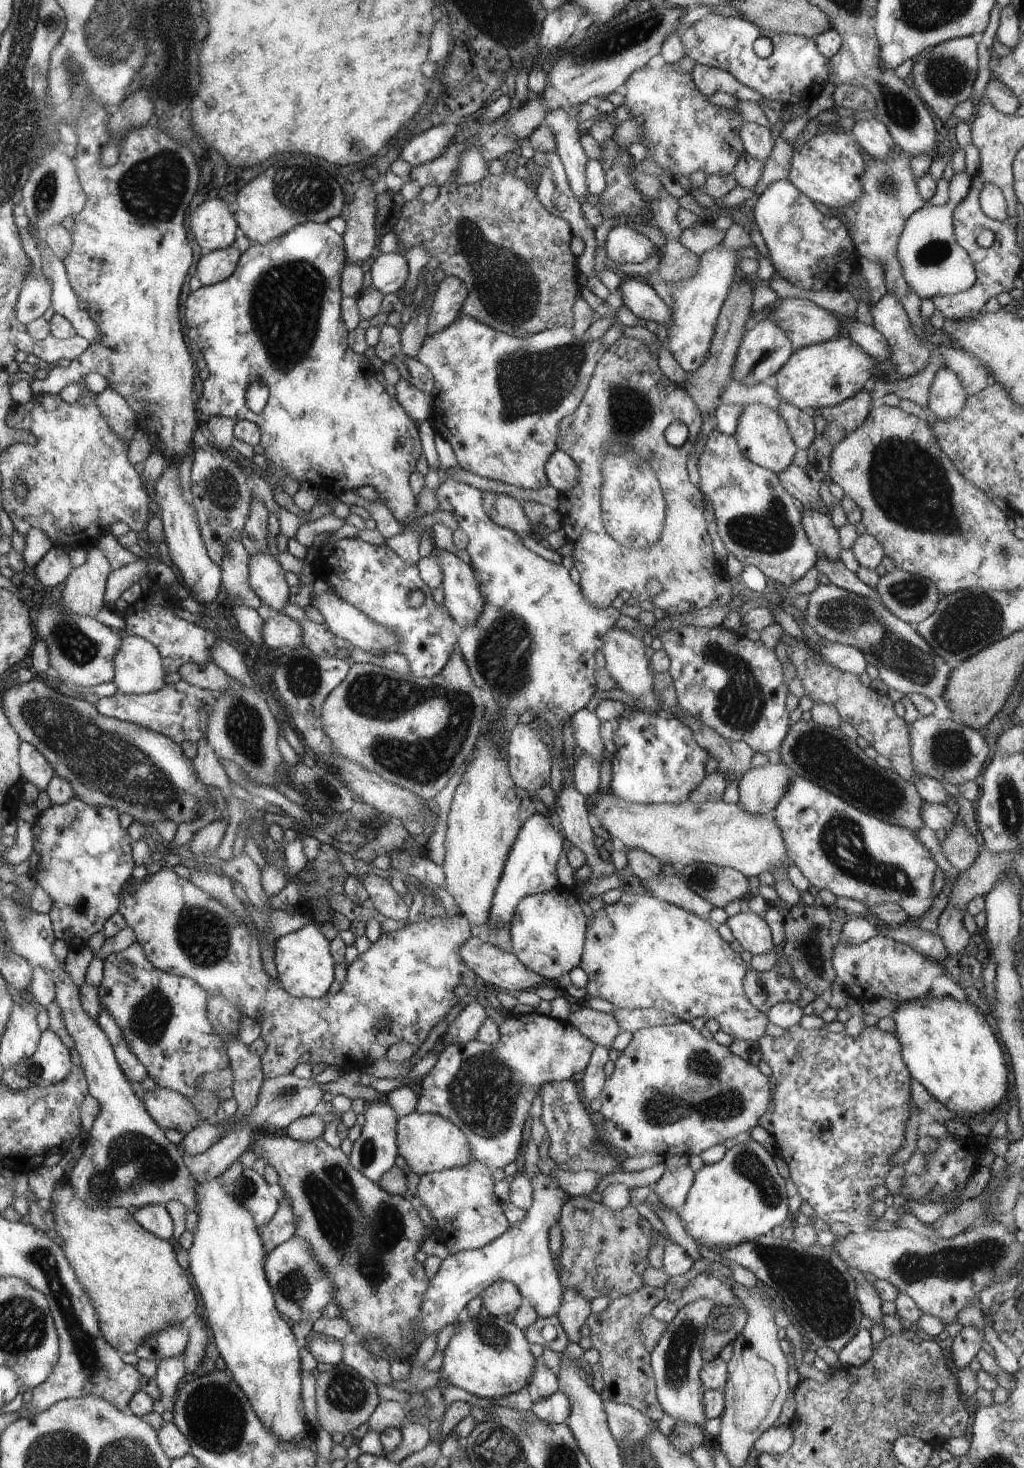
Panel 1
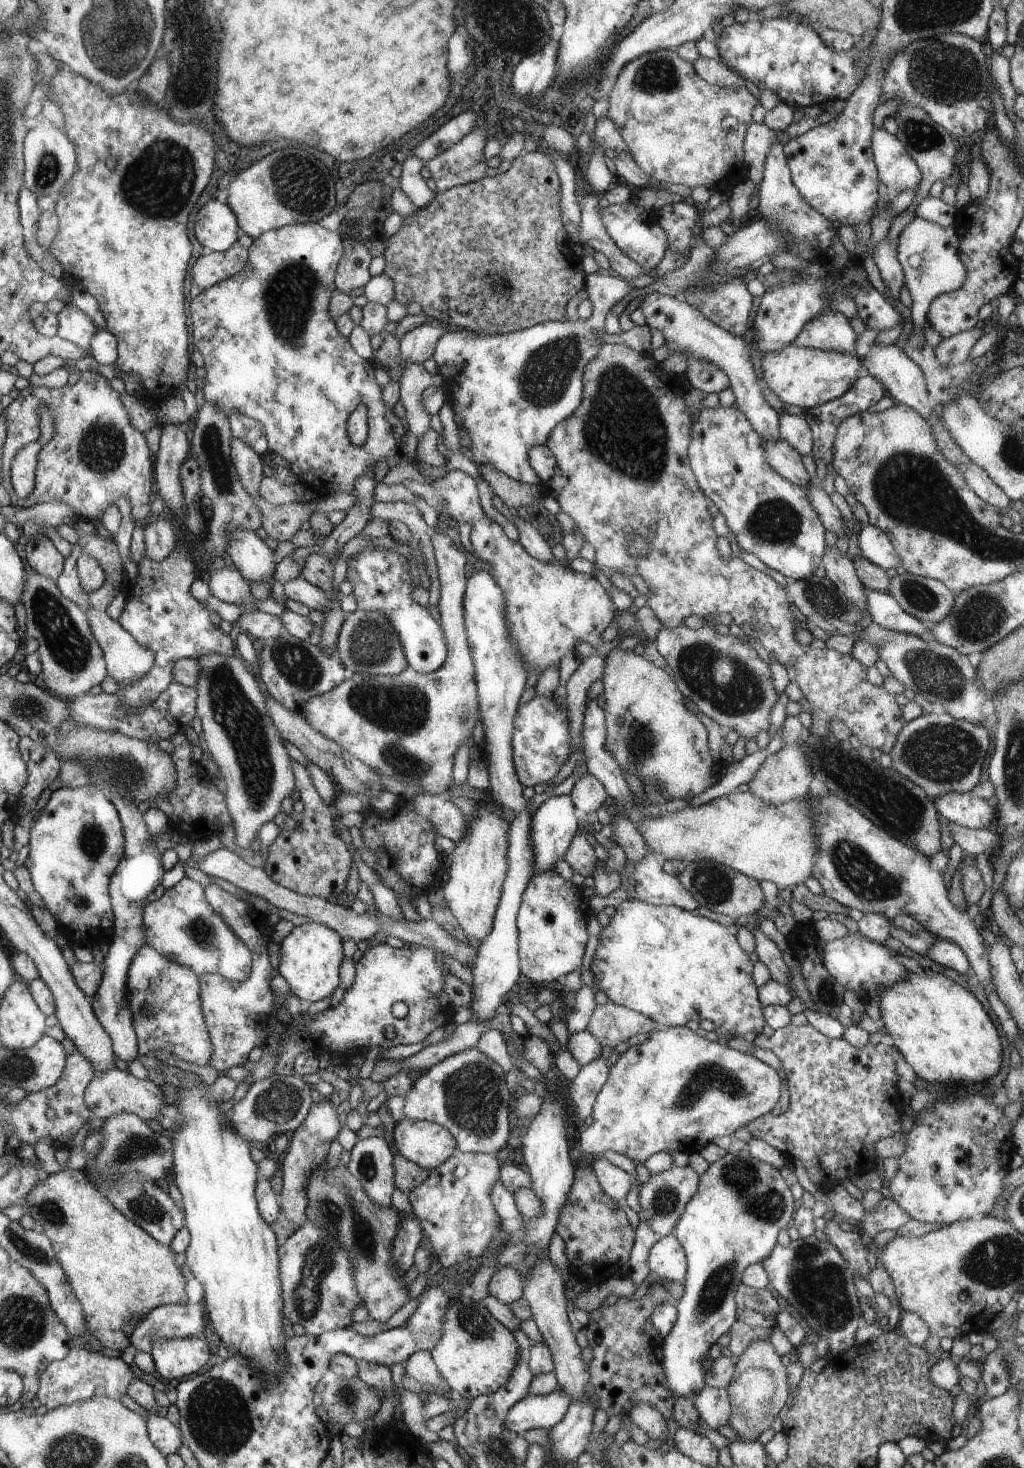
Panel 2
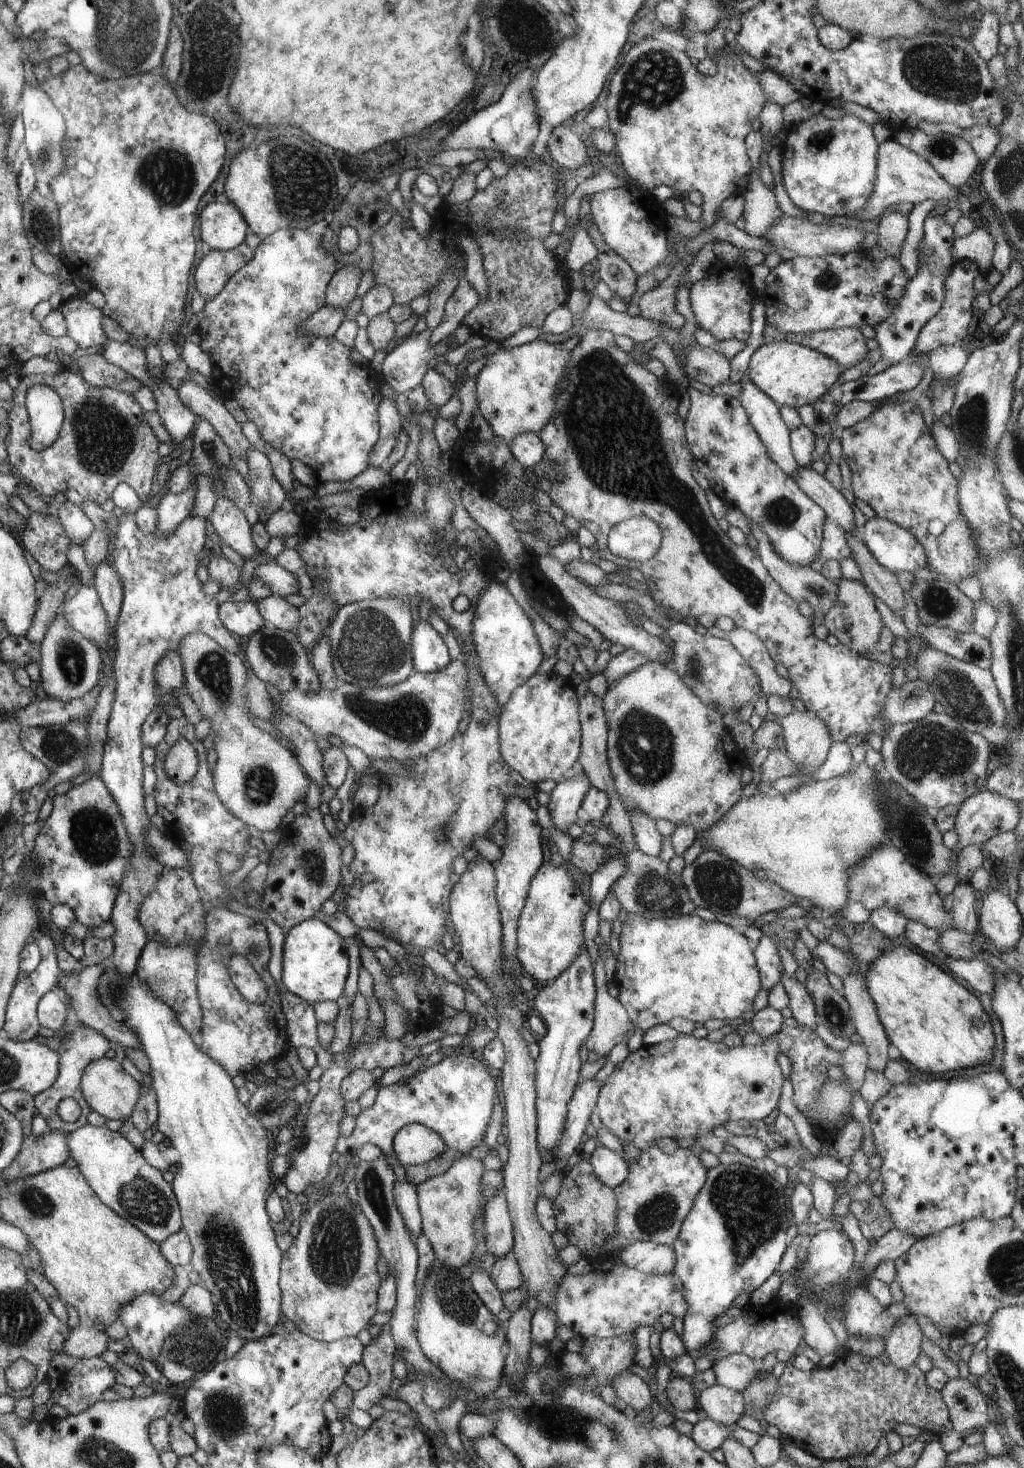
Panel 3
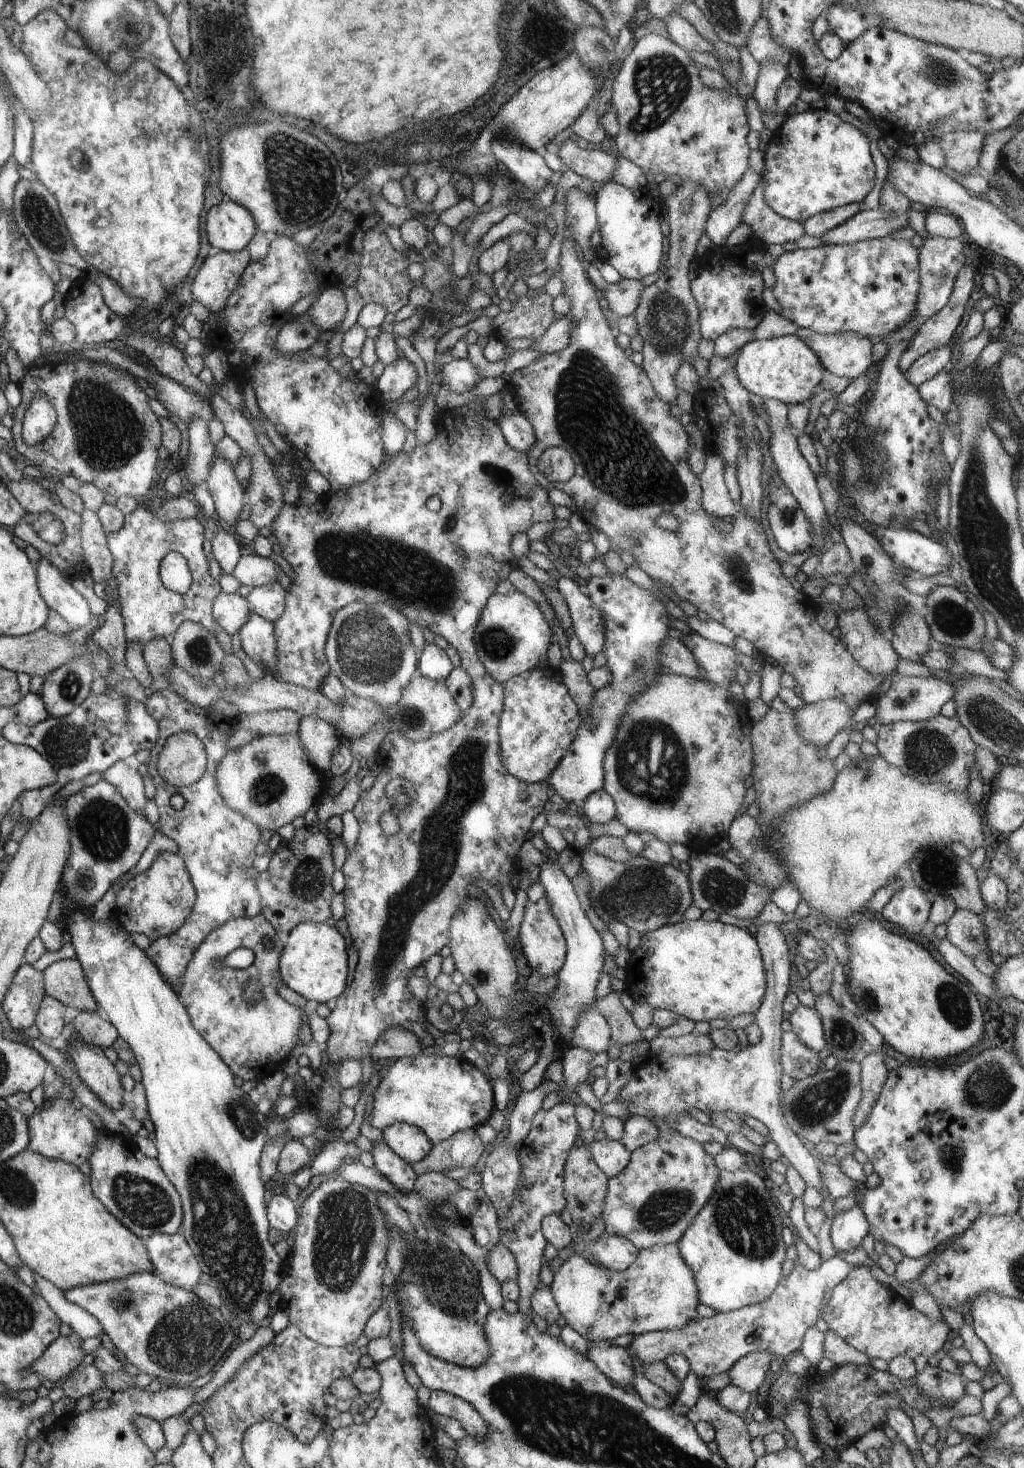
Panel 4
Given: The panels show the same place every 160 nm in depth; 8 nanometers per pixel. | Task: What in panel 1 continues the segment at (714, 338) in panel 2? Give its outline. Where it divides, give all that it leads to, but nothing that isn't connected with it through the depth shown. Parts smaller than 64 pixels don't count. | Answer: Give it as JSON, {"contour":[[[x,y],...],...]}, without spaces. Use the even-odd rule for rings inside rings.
{"contour":[[[628,277],[621,282],[618,290],[622,294],[624,306],[644,321],[654,321],[666,330],[672,324],[672,312],[664,305],[664,300],[640,277]]]}

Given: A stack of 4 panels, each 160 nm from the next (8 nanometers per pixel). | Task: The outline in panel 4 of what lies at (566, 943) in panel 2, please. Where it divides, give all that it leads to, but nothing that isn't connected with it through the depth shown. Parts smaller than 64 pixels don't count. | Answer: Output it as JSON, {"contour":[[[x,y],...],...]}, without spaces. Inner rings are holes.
{"contour":[[[534,882],[526,892],[528,894],[526,912],[522,916],[520,934],[517,939],[520,941],[524,958],[526,958],[526,962],[532,971],[542,974],[542,976],[554,976],[564,966],[567,954],[566,940],[560,926],[558,926],[556,916],[550,910],[550,902],[546,898],[544,886],[540,882]]]}

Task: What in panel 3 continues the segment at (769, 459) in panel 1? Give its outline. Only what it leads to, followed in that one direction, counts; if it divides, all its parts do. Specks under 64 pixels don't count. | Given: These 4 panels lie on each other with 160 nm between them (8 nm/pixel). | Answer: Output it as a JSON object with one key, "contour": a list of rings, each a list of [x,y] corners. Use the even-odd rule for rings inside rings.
{"contour":[[[800,467],[796,470],[793,480],[802,492],[808,494],[810,499],[826,512],[828,518],[838,522],[844,532],[860,537],[850,503],[848,504],[844,495],[826,480],[825,475],[818,474],[812,468]]]}

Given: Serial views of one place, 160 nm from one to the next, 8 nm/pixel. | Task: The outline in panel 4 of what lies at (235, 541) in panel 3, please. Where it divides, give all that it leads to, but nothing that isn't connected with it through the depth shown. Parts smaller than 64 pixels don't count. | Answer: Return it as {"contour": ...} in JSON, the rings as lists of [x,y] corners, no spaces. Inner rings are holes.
{"contour":[[[214,454],[214,462],[210,466],[206,480],[212,501],[215,505],[215,514],[220,525],[234,526],[240,518],[240,510],[244,506],[244,490],[238,482],[236,469],[228,460]]]}

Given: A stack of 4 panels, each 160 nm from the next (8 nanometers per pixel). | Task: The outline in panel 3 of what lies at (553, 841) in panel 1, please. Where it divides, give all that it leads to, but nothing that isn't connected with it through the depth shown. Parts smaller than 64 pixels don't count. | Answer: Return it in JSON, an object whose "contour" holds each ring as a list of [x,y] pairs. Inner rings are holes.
{"contour":[[[584,774],[571,780],[558,782],[556,788],[550,792],[550,802],[547,808],[558,830],[564,830],[568,834],[568,826],[572,826],[578,820],[578,810],[590,788],[592,784],[588,776]]]}

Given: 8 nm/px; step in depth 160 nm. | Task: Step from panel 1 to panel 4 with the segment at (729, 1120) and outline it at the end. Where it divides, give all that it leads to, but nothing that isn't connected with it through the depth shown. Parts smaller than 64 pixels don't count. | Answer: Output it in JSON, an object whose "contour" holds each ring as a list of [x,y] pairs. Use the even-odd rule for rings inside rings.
{"contour":[[[763,924],[755,936],[762,952],[768,982],[764,1000],[754,1014],[754,1023],[761,1030],[760,1042],[748,1045],[738,1054],[719,1048],[714,1048],[702,1056],[670,1056],[648,1052],[644,1062],[632,1064],[632,1080],[620,1090],[620,1096],[616,1100],[624,1100],[630,1104],[630,1113],[626,1120],[632,1114],[646,1116],[648,1119],[662,1118],[660,1126],[668,1129],[674,1126],[676,1116],[690,1115],[690,1108],[697,1108],[706,1115],[710,1115],[710,1112],[734,1112],[740,1117],[756,1118],[766,1125],[770,1131],[769,1140],[778,1146],[782,1155],[790,1161],[790,1165],[798,1170],[806,1185],[820,1190],[823,1186],[818,1169],[820,1162],[810,1154],[799,1136],[792,1132],[781,1110],[781,1078],[784,1074],[780,1062],[783,1034],[781,1024],[784,1021],[783,1003],[790,992],[790,970],[794,965],[791,962],[792,954],[778,924]]]}

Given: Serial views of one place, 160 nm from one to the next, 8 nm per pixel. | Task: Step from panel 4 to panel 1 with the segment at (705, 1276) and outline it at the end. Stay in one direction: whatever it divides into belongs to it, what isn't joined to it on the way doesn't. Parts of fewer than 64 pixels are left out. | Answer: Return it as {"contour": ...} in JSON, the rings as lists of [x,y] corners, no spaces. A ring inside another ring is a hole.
{"contour":[[[750,1139],[727,1150],[720,1162],[695,1172],[694,1184],[679,1216],[698,1247],[718,1254],[718,1248],[734,1248],[770,1234],[790,1216],[787,1184],[777,1170],[774,1154]],[[700,1298],[684,1306],[668,1324],[651,1353],[651,1366],[657,1383],[656,1395],[662,1410],[676,1421],[694,1424],[702,1430],[705,1430],[704,1422],[707,1420],[703,1408],[706,1388],[700,1379],[705,1362],[702,1357],[702,1346],[707,1328],[711,1326],[712,1320],[722,1308],[714,1300],[706,1298]]]}

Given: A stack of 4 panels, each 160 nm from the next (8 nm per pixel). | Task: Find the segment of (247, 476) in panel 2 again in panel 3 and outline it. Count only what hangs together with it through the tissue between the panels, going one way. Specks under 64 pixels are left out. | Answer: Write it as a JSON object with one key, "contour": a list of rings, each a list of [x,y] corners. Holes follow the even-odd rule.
{"contour":[[[188,378],[180,384],[177,394],[199,420],[208,420],[212,424],[212,428],[222,438],[232,457],[246,460],[250,442],[225,404],[208,391],[208,384],[198,378]]]}

